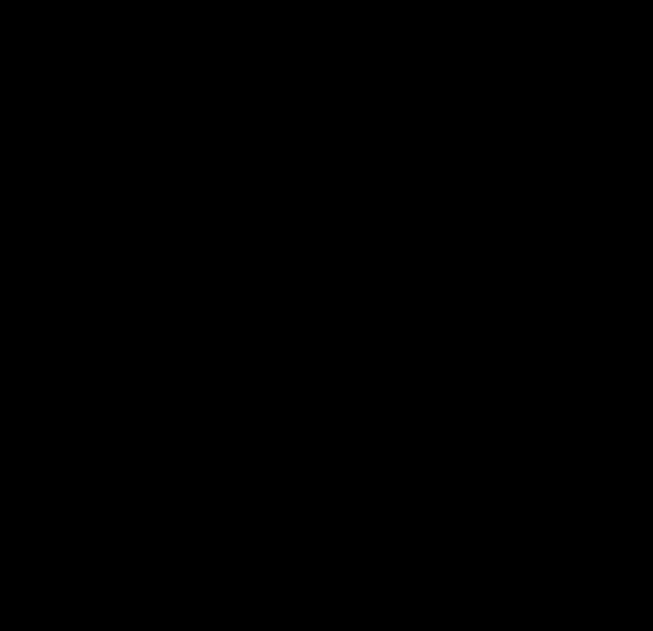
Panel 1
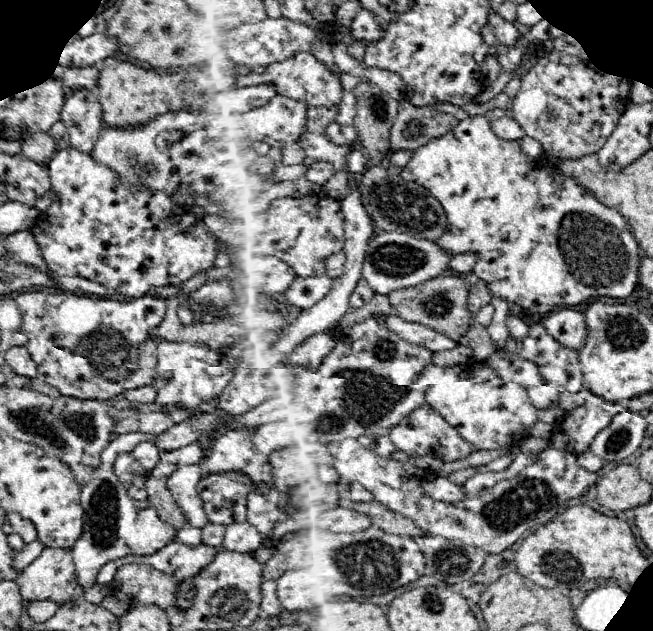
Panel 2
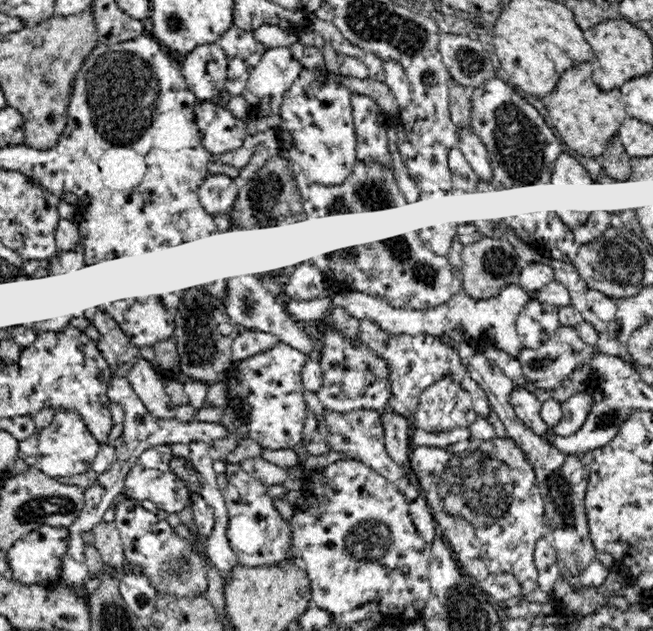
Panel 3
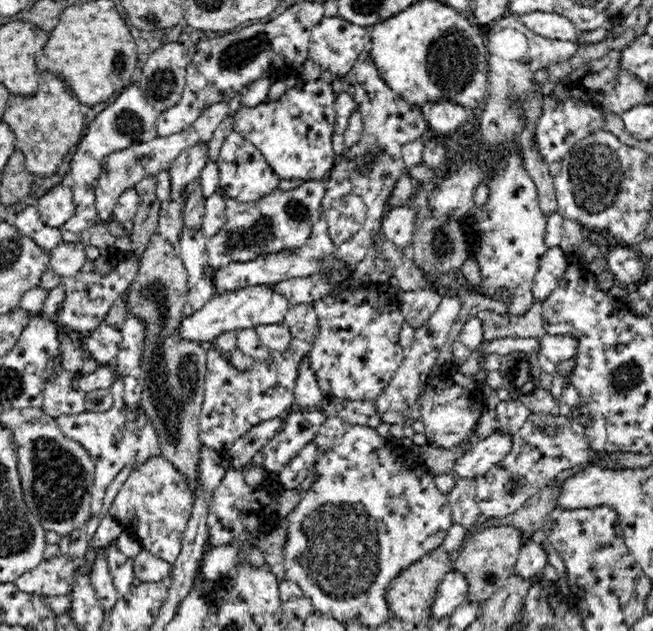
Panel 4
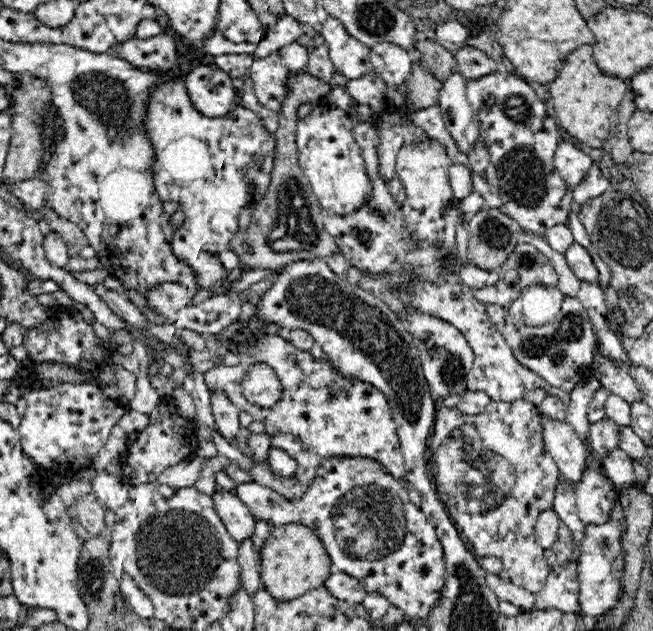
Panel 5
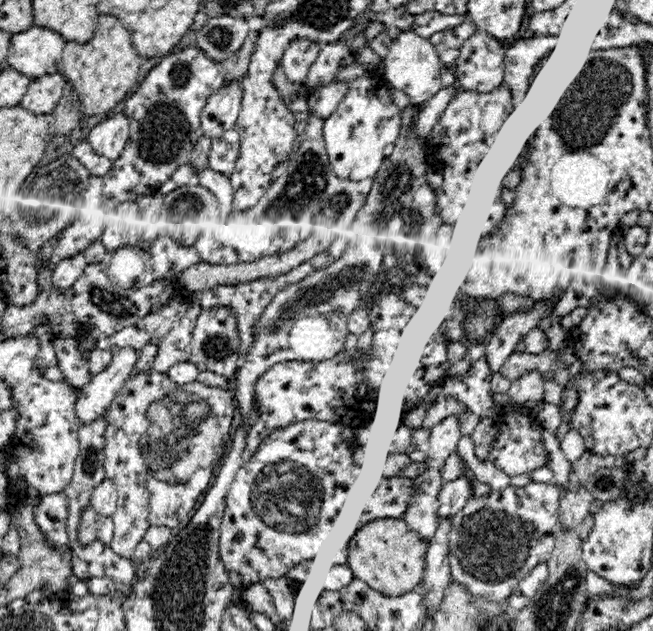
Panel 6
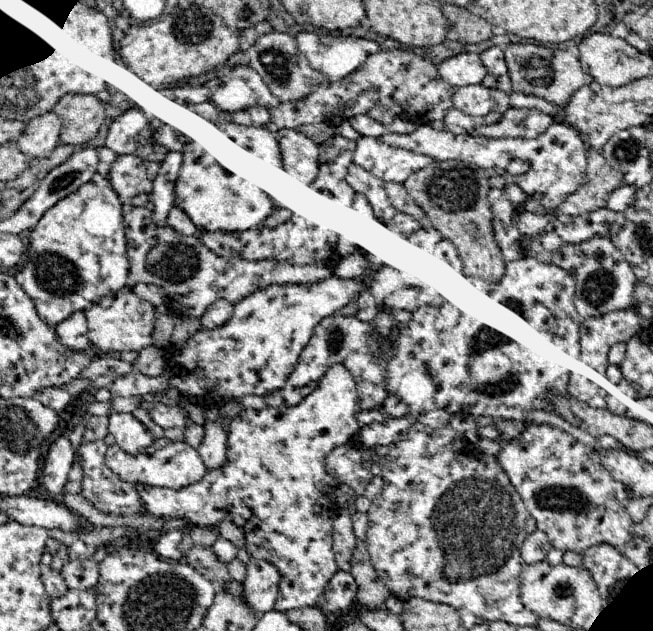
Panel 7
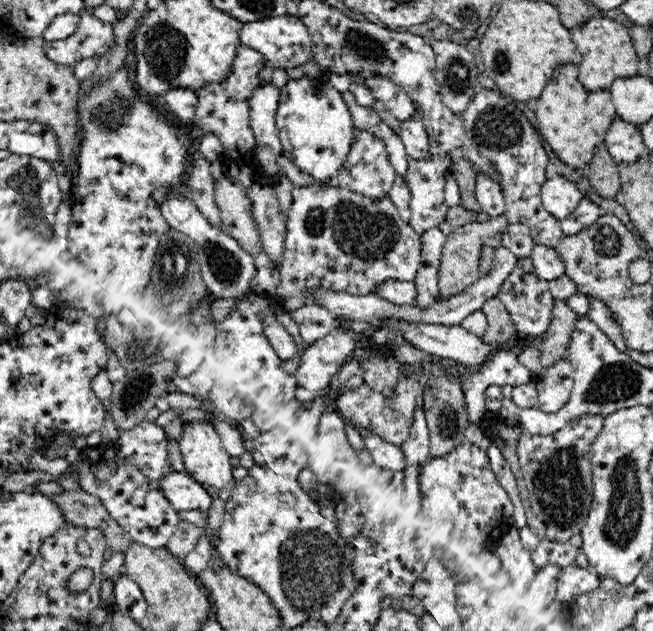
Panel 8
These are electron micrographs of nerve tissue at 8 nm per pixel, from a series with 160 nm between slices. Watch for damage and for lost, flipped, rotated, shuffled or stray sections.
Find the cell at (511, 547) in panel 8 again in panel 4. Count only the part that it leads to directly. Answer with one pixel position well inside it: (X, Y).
(99, 580)

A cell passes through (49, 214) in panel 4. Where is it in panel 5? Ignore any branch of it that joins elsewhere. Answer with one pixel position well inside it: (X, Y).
(573, 165)

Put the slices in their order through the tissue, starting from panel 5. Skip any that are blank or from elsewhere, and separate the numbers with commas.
5, 6, 3, 2, 8, 4, 7

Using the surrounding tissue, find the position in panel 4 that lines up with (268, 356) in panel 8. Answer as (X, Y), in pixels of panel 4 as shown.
(352, 352)

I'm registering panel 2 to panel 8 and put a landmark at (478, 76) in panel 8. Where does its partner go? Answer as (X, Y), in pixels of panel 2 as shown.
(432, 575)

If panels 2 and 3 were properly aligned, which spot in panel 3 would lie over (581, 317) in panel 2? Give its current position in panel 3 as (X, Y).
(186, 73)

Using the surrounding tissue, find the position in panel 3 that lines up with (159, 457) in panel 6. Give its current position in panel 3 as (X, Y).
(495, 507)

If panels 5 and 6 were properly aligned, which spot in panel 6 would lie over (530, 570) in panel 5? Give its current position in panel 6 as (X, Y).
(124, 537)

